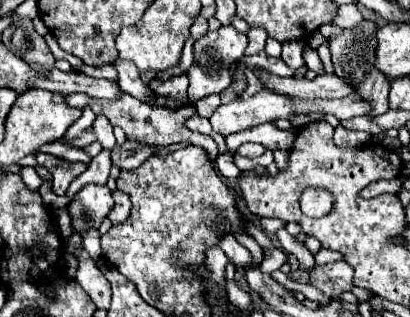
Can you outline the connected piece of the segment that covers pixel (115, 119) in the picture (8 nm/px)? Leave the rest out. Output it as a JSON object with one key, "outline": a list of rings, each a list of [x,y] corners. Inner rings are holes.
{"outline":[[[72,93],[72,95],[66,95],[64,97],[66,103],[70,107],[78,107],[78,109],[84,109],[84,107],[90,107],[96,115],[104,115],[112,125],[118,125],[124,129],[126,137],[130,141],[136,141],[138,145],[142,147],[150,147],[150,145],[170,145],[170,143],[192,143],[192,145],[198,145],[202,149],[206,149],[214,159],[218,157],[218,149],[216,149],[216,143],[210,135],[202,135],[202,133],[192,133],[190,129],[184,127],[186,119],[194,115],[194,107],[192,105],[184,105],[180,109],[166,109],[166,107],[150,107],[138,99],[134,99],[132,95],[128,93],[122,93],[116,101],[106,101],[106,99],[96,99],[96,97],[86,97],[84,93]]]}

